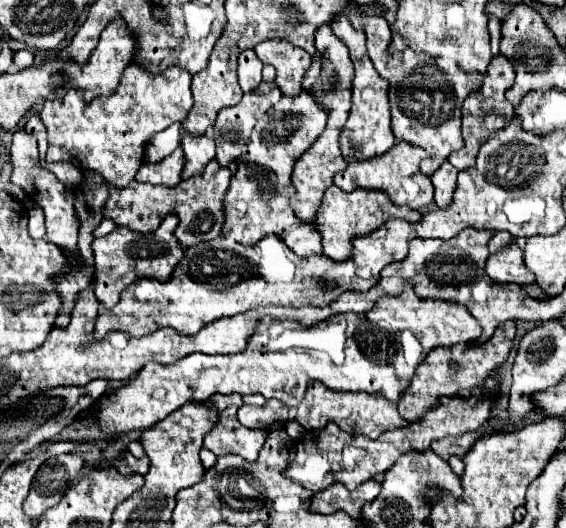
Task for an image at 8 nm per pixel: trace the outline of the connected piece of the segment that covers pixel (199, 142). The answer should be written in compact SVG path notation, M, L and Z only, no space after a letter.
M181 132L181 150L185 154L185 166L181 172L181 180L189 180L193 176L203 174L207 162L215 158L215 140L207 134L191 134Z

